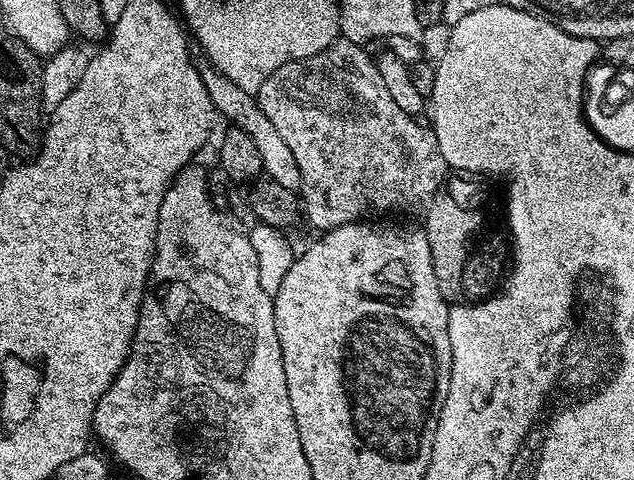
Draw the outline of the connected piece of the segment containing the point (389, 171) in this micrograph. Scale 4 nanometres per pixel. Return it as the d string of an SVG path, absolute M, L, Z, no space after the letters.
M338 40L332 42L326 50L316 54L311 58L304 58L302 62L288 62L271 74L255 92L255 97L259 108L263 108L267 120L271 120L272 126L279 131L279 136L283 136L283 141L287 148L291 148L291 156L295 156L295 164L301 173L301 184L299 187L299 198L303 203L303 218L306 218L317 232L334 230L343 224L360 222L368 219L369 214L417 214L424 215L431 203L438 201L441 185L445 182L447 167L443 156L439 152L437 138L433 135L432 129L428 125L420 126L418 119L414 115L403 112L395 100L391 100L391 92L381 75L382 67L376 66L369 56L364 45L355 42Z

